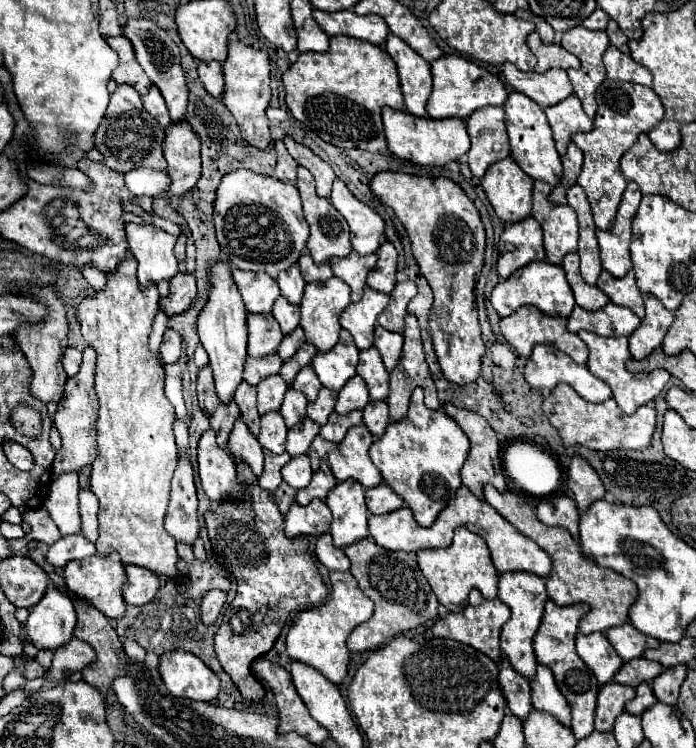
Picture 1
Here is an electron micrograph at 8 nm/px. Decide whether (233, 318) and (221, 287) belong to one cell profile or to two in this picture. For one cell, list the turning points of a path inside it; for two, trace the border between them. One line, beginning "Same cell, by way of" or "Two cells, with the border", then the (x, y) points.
Same cell, by way of (224, 304)

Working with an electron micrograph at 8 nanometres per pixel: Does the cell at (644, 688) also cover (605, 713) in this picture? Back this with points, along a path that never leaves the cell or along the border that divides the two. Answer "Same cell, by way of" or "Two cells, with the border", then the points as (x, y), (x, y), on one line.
Two cells, with the border (625, 711), (626, 704), (628, 702), (631, 702), (635, 698), (635, 687)

